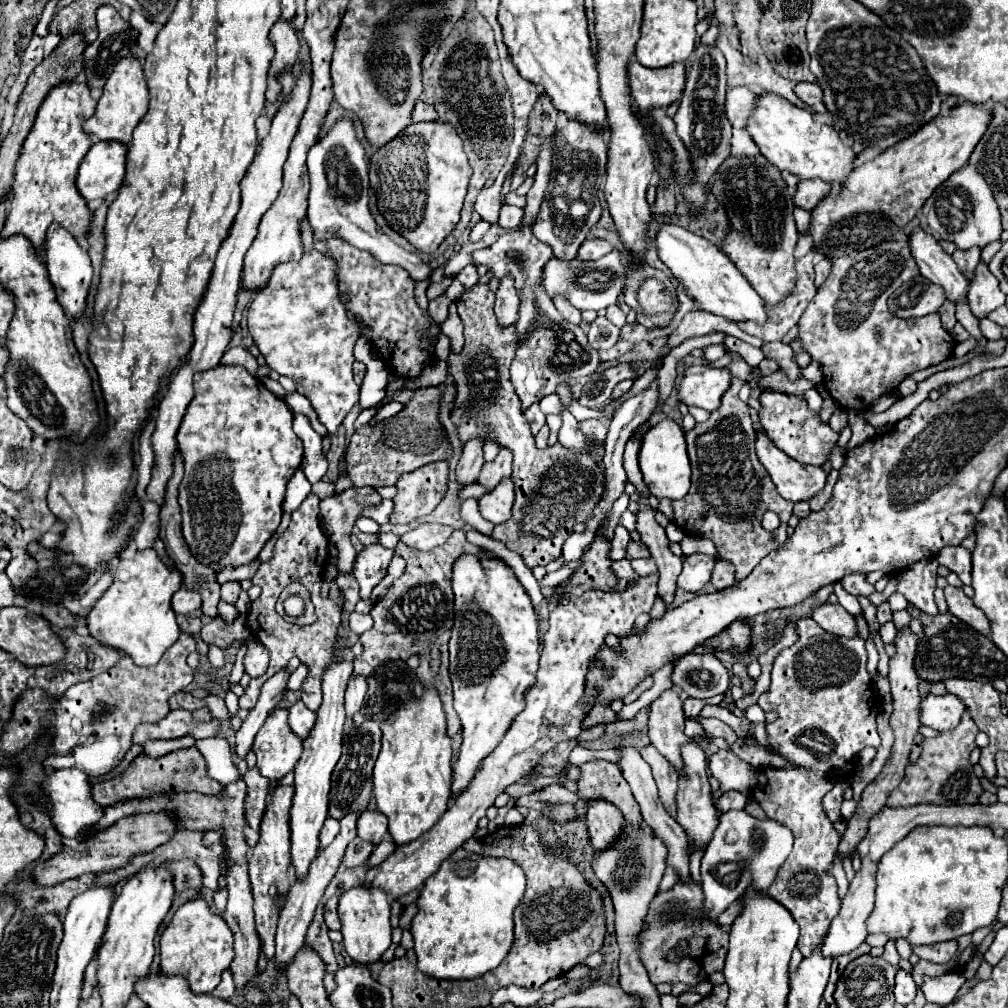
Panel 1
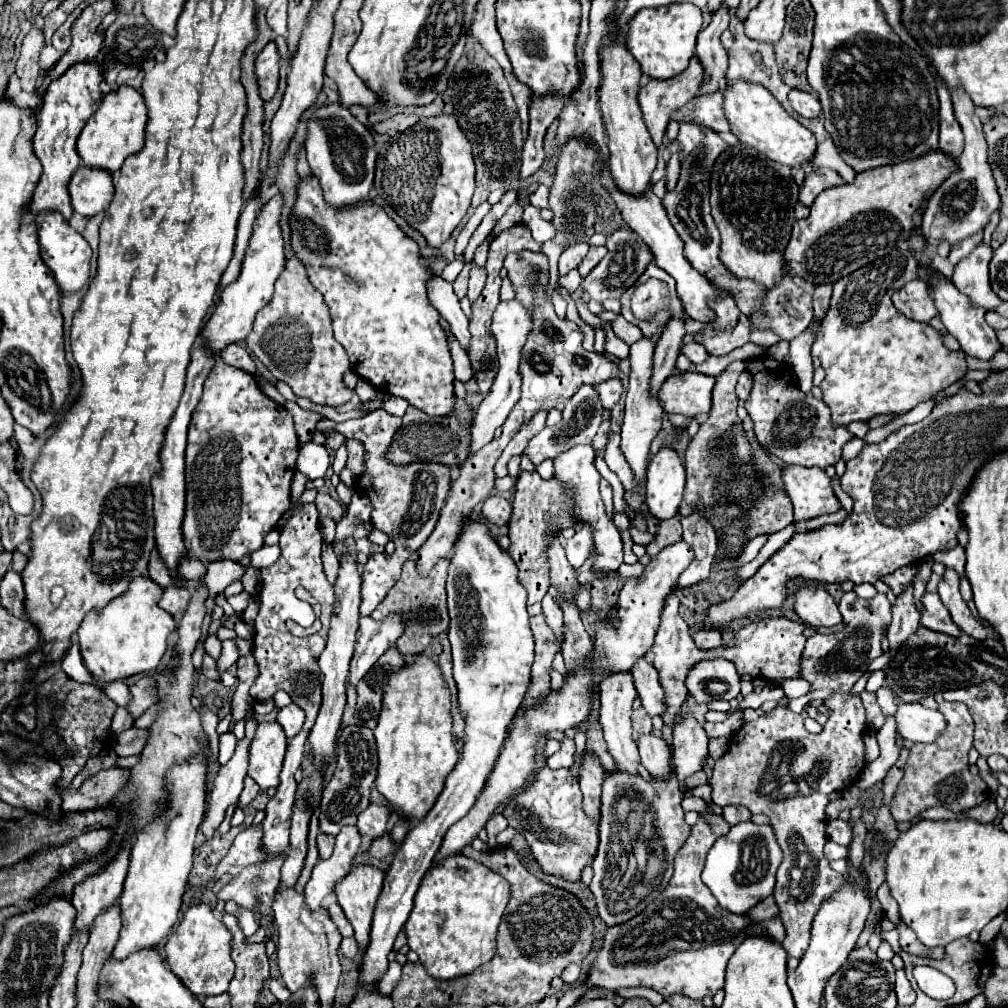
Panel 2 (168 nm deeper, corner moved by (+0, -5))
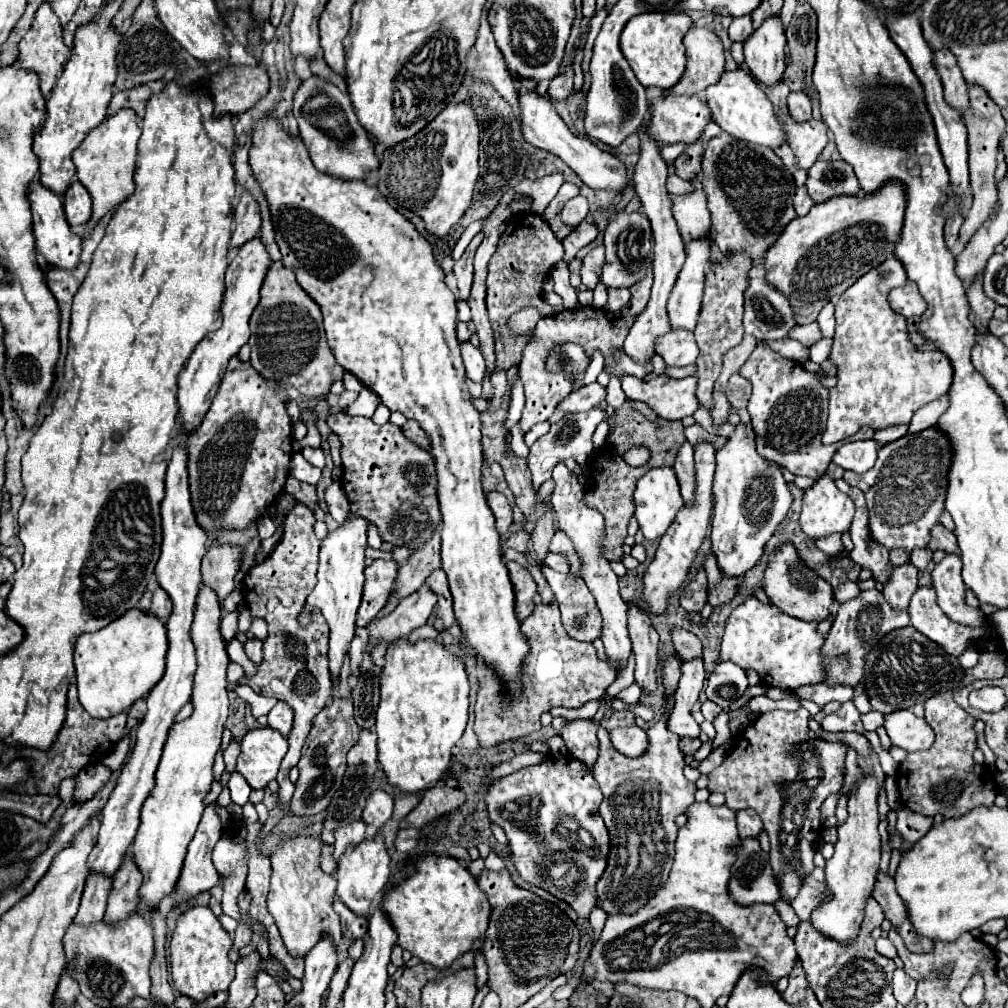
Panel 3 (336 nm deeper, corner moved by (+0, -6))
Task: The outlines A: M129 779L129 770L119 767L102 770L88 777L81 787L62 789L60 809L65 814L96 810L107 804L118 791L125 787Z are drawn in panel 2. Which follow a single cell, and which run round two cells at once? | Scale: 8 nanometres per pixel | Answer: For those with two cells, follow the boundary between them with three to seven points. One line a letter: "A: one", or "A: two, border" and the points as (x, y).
A: one

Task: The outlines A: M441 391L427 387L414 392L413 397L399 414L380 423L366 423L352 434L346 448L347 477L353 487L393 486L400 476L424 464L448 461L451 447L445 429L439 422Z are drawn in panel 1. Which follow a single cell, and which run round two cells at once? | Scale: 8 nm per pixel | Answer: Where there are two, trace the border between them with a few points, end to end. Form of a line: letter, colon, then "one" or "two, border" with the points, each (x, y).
A: one

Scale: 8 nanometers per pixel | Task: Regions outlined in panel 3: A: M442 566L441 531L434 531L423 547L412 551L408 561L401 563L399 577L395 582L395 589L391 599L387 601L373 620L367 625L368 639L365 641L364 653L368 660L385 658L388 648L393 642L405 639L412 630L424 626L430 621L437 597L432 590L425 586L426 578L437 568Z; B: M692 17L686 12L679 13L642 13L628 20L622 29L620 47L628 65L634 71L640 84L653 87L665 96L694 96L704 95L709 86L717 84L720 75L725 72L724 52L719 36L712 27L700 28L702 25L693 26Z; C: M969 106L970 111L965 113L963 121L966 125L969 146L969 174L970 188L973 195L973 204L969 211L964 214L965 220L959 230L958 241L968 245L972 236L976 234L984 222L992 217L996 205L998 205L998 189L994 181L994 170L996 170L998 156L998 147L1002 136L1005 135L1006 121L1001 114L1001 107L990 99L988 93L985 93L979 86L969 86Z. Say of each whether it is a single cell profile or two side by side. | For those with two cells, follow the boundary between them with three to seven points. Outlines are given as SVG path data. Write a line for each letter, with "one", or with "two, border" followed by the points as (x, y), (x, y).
A: two, border (424, 585), (406, 595), (388, 613), (377, 617)
B: two, border (693, 27), (682, 38), (686, 53), (686, 69), (674, 85), (660, 91)
C: one

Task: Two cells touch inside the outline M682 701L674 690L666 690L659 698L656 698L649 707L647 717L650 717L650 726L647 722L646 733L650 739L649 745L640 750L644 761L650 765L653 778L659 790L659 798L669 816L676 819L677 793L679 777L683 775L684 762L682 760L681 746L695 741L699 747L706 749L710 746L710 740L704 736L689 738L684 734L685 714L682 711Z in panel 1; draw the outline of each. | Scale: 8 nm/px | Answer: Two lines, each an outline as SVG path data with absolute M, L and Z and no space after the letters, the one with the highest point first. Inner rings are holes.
M674 690L664 691L649 707L647 717L650 717L650 726L647 722L646 728L649 745L669 760L680 776L684 769L681 746L695 741L699 747L706 749L711 744L704 736L689 738L684 734L685 714L682 705L679 694Z
M651 745L644 746L640 750L644 761L650 765L653 778L659 790L659 798L669 816L676 819L677 816L677 793L680 775L671 766L670 761L666 760L660 752L656 751Z

